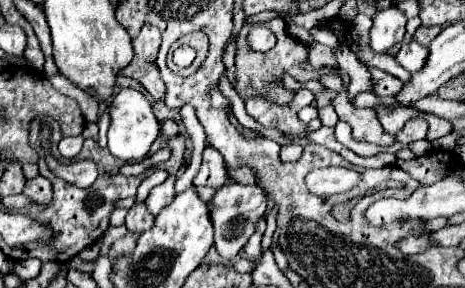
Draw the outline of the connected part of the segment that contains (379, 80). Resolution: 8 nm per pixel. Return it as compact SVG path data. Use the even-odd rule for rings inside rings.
M370 69L372 73L372 81L374 81L374 89L376 89L376 95L382 95L382 97L394 97L400 93L400 87L404 87L404 83L400 79L380 71L380 69Z

